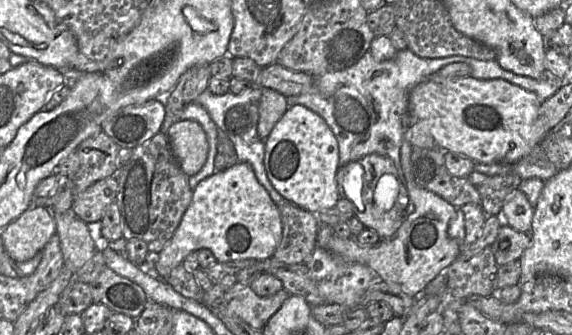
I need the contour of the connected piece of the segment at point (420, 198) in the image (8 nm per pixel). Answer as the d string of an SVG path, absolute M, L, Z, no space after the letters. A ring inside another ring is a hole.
M408 111L402 114L403 141L400 148L400 161L404 175L404 183L409 197L409 206L404 220L397 232L388 239L381 239L370 247L359 245L355 238L341 238L336 233L332 236L329 248L351 261L371 268L382 280L392 282L411 296L421 295L426 285L447 268L461 254L459 244L448 235L448 226L456 213L456 207L435 194L416 185L412 175L412 144L405 139L404 132L412 126L412 118Z

